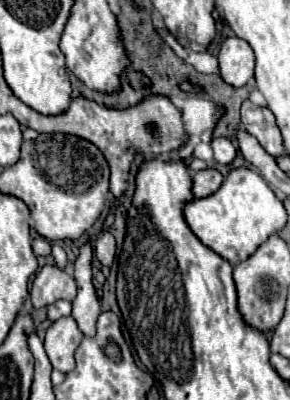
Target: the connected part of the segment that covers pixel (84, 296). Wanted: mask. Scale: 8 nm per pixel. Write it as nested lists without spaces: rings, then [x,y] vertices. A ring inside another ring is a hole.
[[[92,242],[82,244],[80,256],[76,258],[76,284],[78,284],[78,296],[72,302],[72,318],[76,320],[78,328],[86,336],[94,336],[96,330],[96,318],[102,312],[100,302],[96,298],[94,286],[92,286]]]

